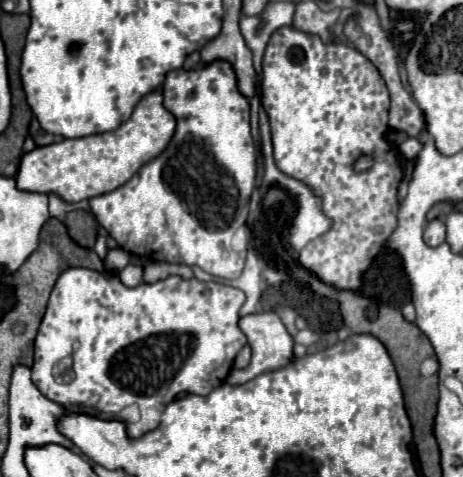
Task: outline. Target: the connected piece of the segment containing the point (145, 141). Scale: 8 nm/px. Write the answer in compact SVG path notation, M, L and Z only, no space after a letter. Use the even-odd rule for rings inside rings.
M150 92L136 104L130 120L112 132L65 138L56 144L40 146L24 154L16 174L18 188L26 192L58 194L66 202L88 200L120 188L146 162L154 160L174 136L176 118L164 108L162 100L162 92Z

